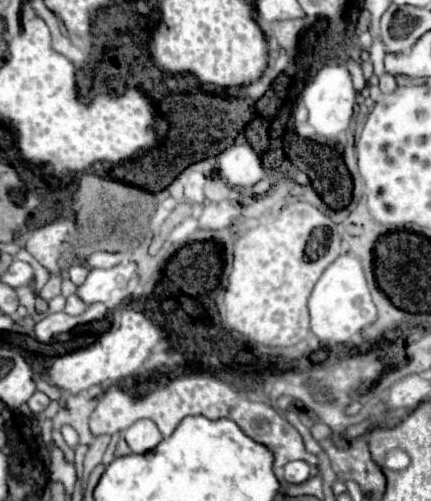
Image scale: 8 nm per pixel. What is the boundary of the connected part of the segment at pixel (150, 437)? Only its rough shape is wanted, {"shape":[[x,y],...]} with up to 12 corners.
{"shape":[[138,420],[124,432],[132,452],[162,440],[154,422]]}

